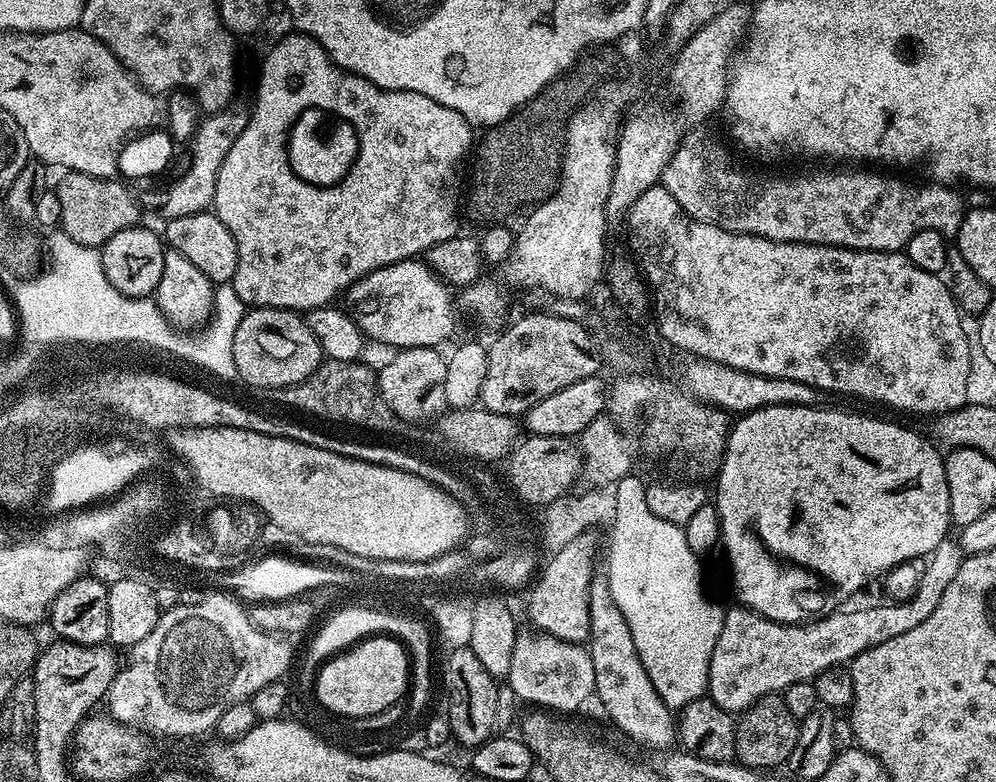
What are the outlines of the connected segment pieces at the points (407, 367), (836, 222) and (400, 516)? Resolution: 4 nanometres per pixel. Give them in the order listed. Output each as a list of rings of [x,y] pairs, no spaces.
[[[439,347],[435,348],[401,348],[391,353],[392,357],[384,364],[384,369],[379,369],[378,383],[380,386],[380,398],[384,406],[397,416],[405,425],[423,424],[430,422],[430,414],[445,415],[449,407],[446,400],[445,381],[446,381],[446,356],[440,353]]]
[[[690,140],[682,143],[666,163],[662,186],[688,216],[727,232],[774,242],[829,244],[853,248],[856,252],[899,252],[907,249],[910,238],[914,238],[918,230],[938,230],[946,238],[954,238],[962,226],[966,203],[956,193],[957,189],[947,184],[927,182],[919,188],[876,172],[820,172],[817,176],[792,176],[789,180],[755,180],[732,168],[732,156],[722,145]]]
[[[248,426],[242,429],[177,427],[176,432],[172,435],[172,444],[176,448],[182,449],[184,456],[188,456],[188,460],[192,460],[192,464],[196,464],[196,468],[200,468],[200,480],[204,480],[204,484],[208,484],[208,488],[216,488],[216,492],[225,492],[225,494],[252,496],[252,500],[264,504],[266,511],[272,512],[276,524],[284,524],[284,528],[292,528],[292,532],[300,532],[300,536],[308,536],[308,540],[324,540],[324,550],[341,548],[341,553],[348,552],[370,559],[432,560],[435,556],[440,556],[450,549],[455,549],[463,537],[464,528],[466,530],[465,511],[462,512],[459,506],[449,499],[450,496],[442,488],[436,487],[428,480],[424,480],[420,475],[404,474],[396,466],[387,468],[384,464],[367,464],[364,460],[355,460],[352,456],[343,456],[342,453],[331,452],[328,448],[318,448],[319,446],[315,443],[303,444],[302,442],[287,440],[285,437],[269,436],[267,431],[253,430]]]

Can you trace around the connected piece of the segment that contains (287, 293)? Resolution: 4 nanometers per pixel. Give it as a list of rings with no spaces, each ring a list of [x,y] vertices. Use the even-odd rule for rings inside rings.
[[[299,30],[293,31],[293,33],[293,36],[284,36],[278,40],[264,56],[264,65],[260,68],[260,81],[256,84],[254,106],[250,108],[250,115],[247,117],[242,134],[238,134],[238,142],[234,142],[234,146],[230,146],[230,154],[226,154],[226,158],[222,162],[222,170],[218,170],[218,186],[214,190],[212,202],[216,217],[222,222],[222,226],[226,226],[226,230],[230,230],[238,250],[238,266],[230,283],[240,301],[245,306],[252,308],[286,308],[290,312],[304,314],[311,308],[331,305],[337,297],[347,292],[348,287],[355,280],[361,280],[369,272],[397,264],[403,260],[419,257],[421,254],[427,253],[430,246],[434,246],[438,242],[446,242],[446,238],[457,235],[456,218],[458,218],[460,210],[455,205],[456,165],[457,160],[460,160],[461,152],[464,152],[465,145],[468,145],[468,129],[465,128],[464,121],[460,120],[455,112],[436,107],[436,104],[432,104],[431,98],[426,98],[426,94],[395,92],[389,88],[379,88],[374,82],[368,80],[368,86],[366,86],[366,112],[368,112],[368,116],[366,116],[366,122],[362,120],[362,130],[360,130],[362,138],[360,138],[356,126],[354,126],[354,130],[350,130],[348,124],[340,134],[338,112],[334,112],[332,108],[306,106],[306,108],[298,110],[298,114],[292,118],[292,122],[288,124],[286,134],[284,134],[284,140],[288,142],[288,170],[276,170],[276,172],[270,170],[270,166],[266,166],[264,148],[258,146],[258,142],[262,138],[258,134],[260,130],[256,130],[258,126],[256,126],[254,118],[266,118],[266,100],[268,100],[268,96],[272,96],[272,82],[284,82],[286,70],[280,70],[280,68],[286,68],[286,62],[290,68],[290,62],[294,60],[294,58],[278,58],[278,56],[286,56],[286,54],[290,56],[290,52],[284,52],[284,50],[292,50],[292,56],[296,54],[294,50],[304,50],[304,64],[328,66],[326,64],[327,50],[313,36],[306,36]],[[292,162],[294,162],[294,178],[302,184],[292,184]]]

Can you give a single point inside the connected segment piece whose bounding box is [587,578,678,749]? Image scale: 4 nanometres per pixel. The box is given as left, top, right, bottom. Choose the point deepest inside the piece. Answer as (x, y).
(624, 689)

